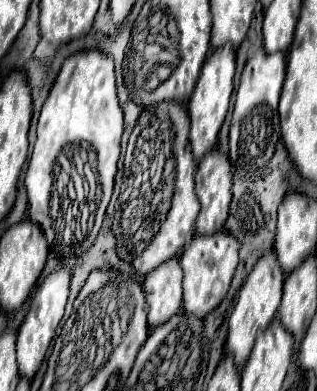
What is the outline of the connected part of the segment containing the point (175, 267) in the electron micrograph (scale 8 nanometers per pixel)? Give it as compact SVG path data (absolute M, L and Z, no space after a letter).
M173 257L147 273L143 289L149 305L149 325L155 329L181 307L181 279L183 271L179 259Z

